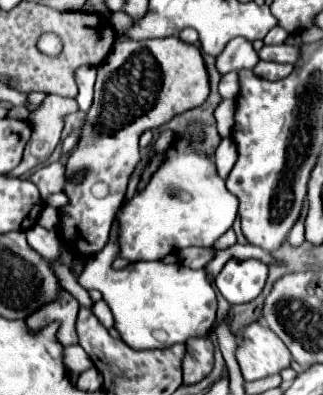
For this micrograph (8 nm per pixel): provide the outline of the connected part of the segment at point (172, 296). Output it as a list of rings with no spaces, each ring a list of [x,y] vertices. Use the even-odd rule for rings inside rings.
[[[112,241],[94,257],[88,259],[86,269],[80,273],[78,283],[84,289],[98,289],[104,301],[110,305],[116,321],[116,329],[122,335],[122,341],[134,349],[164,349],[174,343],[186,343],[188,337],[210,333],[216,321],[216,291],[206,279],[204,269],[194,271],[186,265],[164,265],[162,261],[138,261],[130,263],[126,269],[112,269]]]

